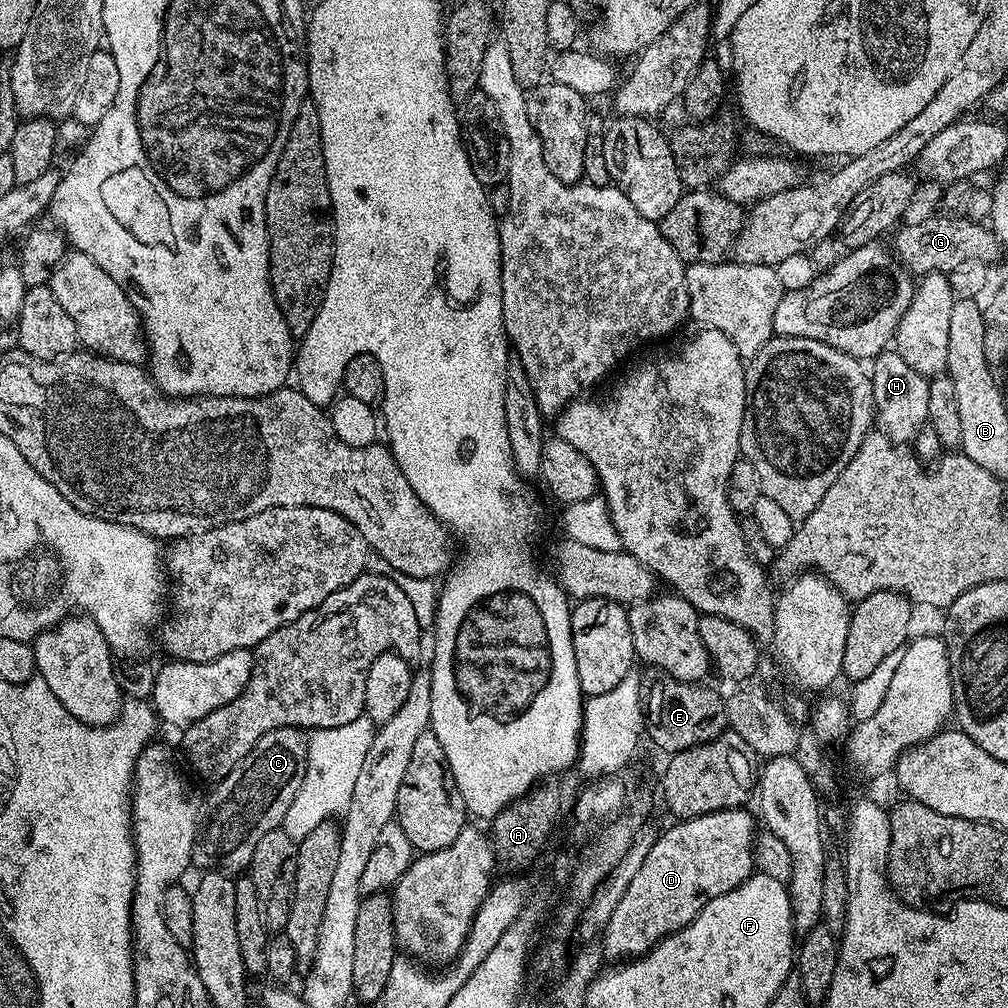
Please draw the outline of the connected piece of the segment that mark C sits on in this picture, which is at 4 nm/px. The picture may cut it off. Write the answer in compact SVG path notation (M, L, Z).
M298 728L270 730L206 796L206 819L192 848L192 864L200 870L240 874L252 863L254 847L270 830L281 827L306 778L308 741Z

